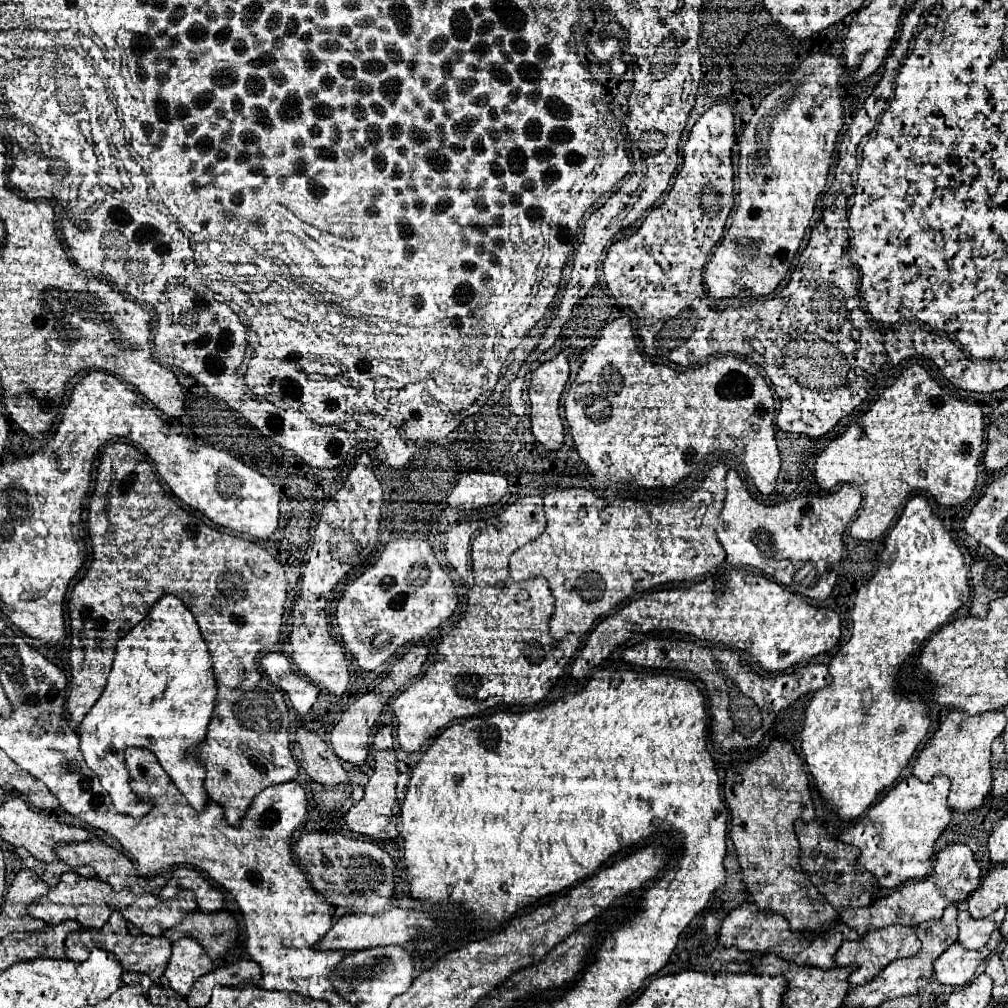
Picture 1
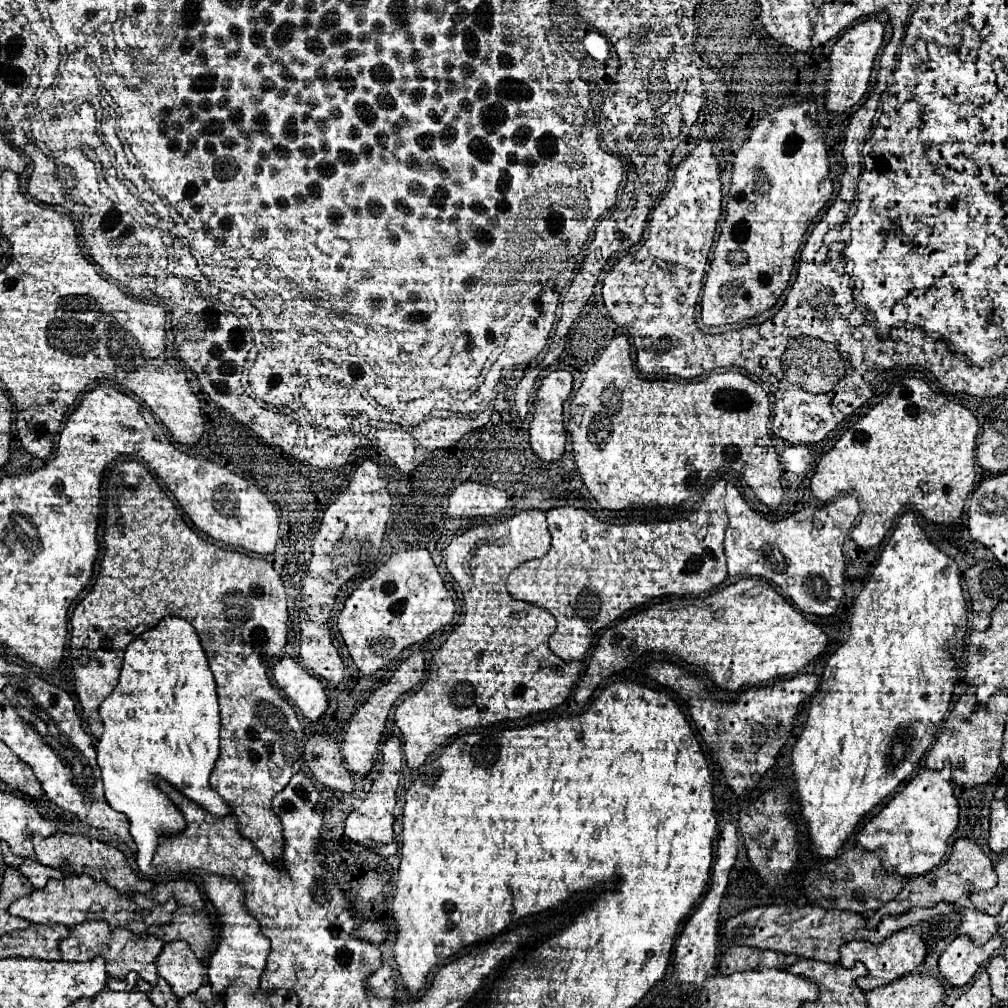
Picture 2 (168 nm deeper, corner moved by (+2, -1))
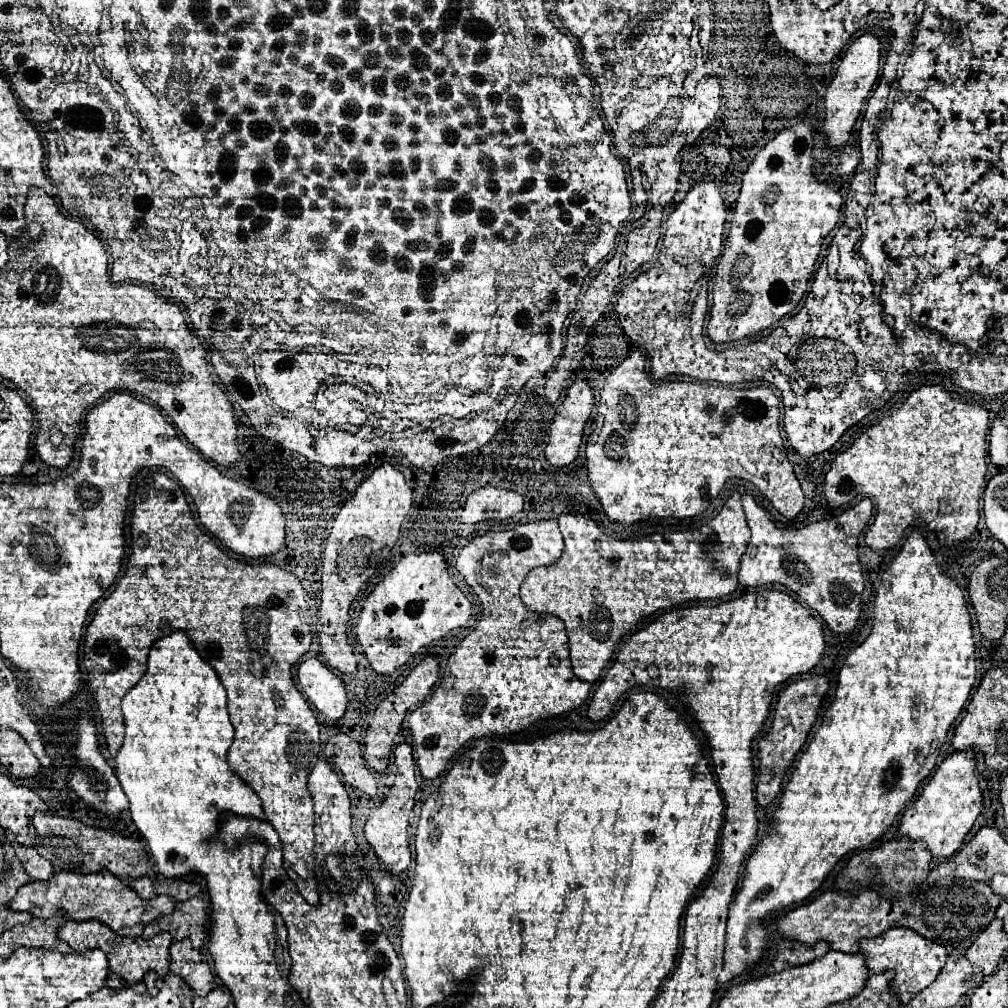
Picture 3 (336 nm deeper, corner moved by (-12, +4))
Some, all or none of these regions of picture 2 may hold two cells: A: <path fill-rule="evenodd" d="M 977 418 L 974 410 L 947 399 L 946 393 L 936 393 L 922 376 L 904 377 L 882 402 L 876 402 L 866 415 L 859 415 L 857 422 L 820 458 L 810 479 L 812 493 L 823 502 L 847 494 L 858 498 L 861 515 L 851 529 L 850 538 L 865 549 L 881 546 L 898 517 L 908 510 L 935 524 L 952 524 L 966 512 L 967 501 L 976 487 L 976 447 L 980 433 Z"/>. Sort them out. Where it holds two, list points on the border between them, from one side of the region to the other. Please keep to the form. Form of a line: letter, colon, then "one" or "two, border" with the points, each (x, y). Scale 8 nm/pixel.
A: one

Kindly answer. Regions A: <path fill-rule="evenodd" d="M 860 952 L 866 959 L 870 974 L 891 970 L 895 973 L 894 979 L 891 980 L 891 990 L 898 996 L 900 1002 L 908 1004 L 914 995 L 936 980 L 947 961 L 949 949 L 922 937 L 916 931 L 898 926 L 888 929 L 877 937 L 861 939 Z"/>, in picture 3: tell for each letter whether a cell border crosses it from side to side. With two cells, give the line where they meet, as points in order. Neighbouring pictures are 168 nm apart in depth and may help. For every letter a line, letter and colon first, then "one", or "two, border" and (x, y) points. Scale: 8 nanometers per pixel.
A: one

